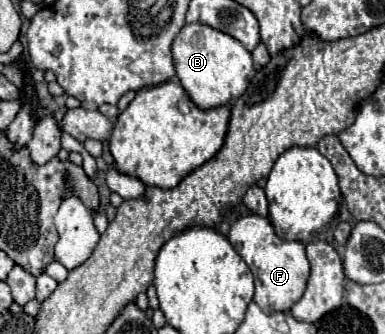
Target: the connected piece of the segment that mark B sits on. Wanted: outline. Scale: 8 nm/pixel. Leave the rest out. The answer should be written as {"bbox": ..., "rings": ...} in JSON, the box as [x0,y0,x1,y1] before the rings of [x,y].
{"bbox":[172,23,256,109],"rings":[[[188,23],[180,29],[172,43],[172,57],[182,87],[200,109],[220,107],[238,99],[256,73],[252,55],[238,39],[202,23]]]}

